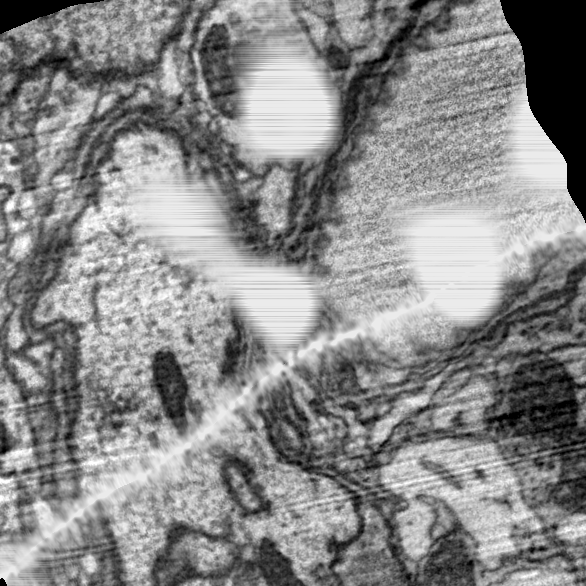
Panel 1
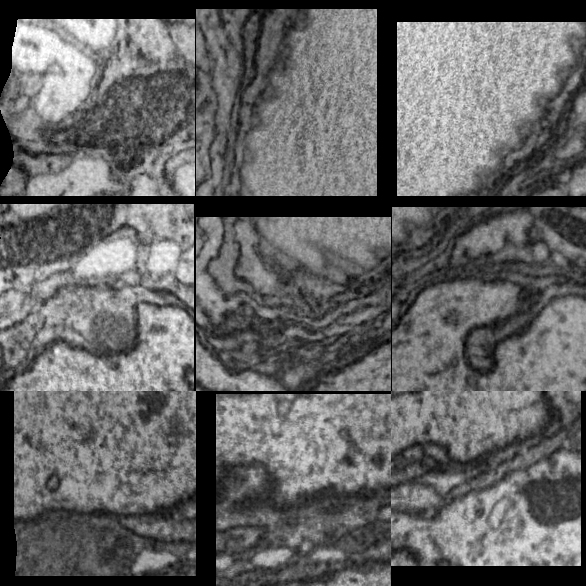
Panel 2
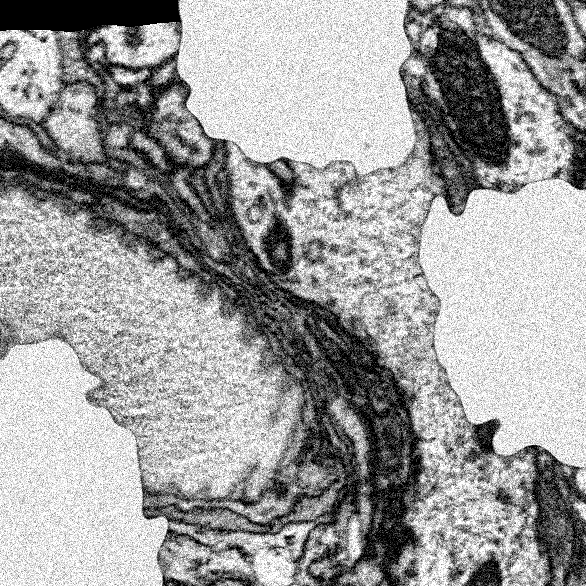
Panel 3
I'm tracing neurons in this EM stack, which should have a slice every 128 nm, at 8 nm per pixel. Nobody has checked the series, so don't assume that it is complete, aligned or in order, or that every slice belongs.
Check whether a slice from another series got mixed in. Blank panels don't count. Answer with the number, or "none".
none

